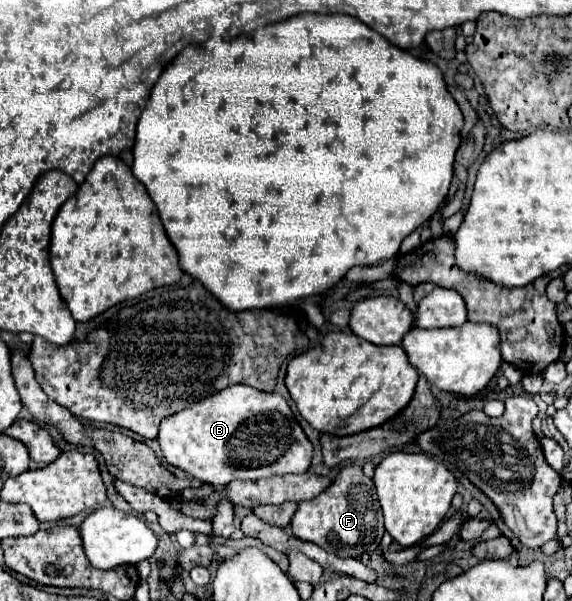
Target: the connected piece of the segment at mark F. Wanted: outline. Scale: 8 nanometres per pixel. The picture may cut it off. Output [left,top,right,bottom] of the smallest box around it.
[291,465,385,557]

